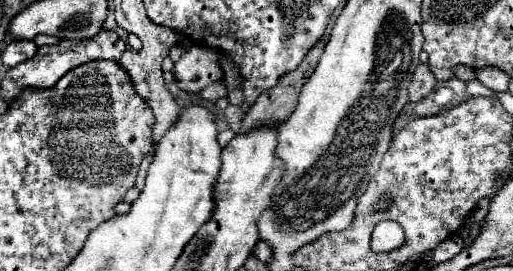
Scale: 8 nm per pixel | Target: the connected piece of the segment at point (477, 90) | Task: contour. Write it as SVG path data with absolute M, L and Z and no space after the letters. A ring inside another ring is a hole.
M472 80L469 82L466 82L466 91L473 96L485 96L485 97L491 97L495 96L495 92L488 89L487 87L483 86L479 81Z

